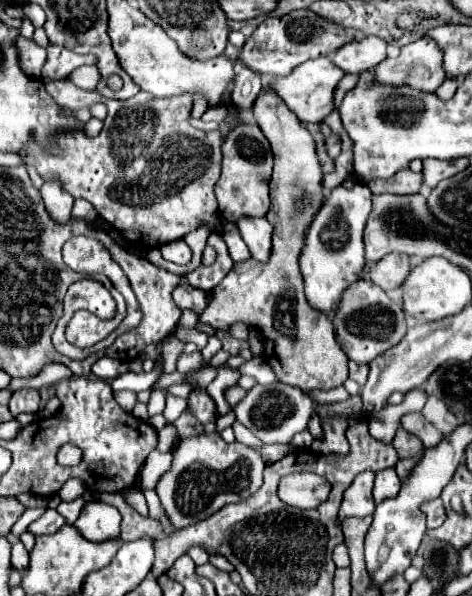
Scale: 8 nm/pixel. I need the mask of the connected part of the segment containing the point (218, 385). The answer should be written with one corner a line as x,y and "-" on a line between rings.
221,367
221,373
217,373
217,377
207,385
207,393
209,393
211,399
215,401
219,415
225,415
225,413
231,411
231,405
227,403
223,391
225,391
229,385
235,385
239,377
241,377
239,371
229,369
229,367

